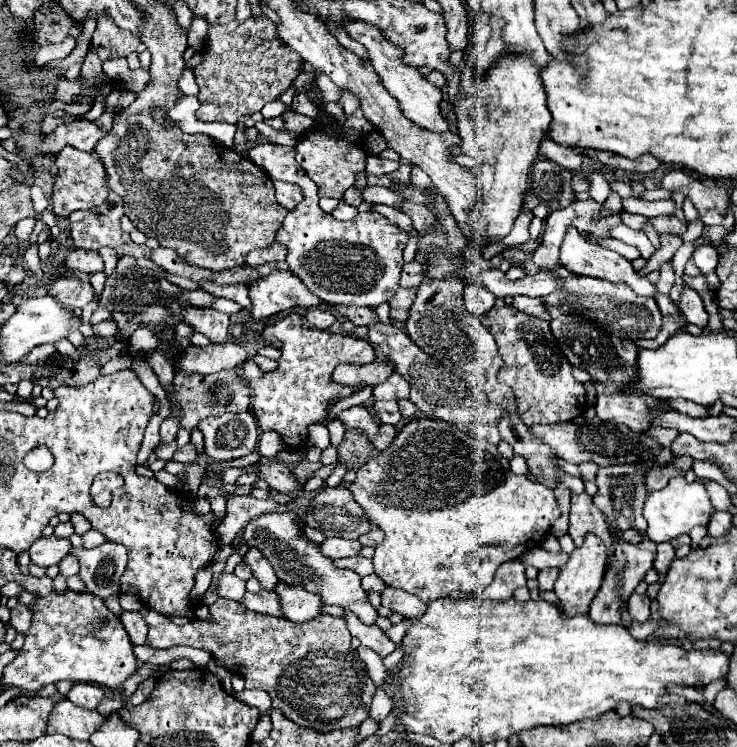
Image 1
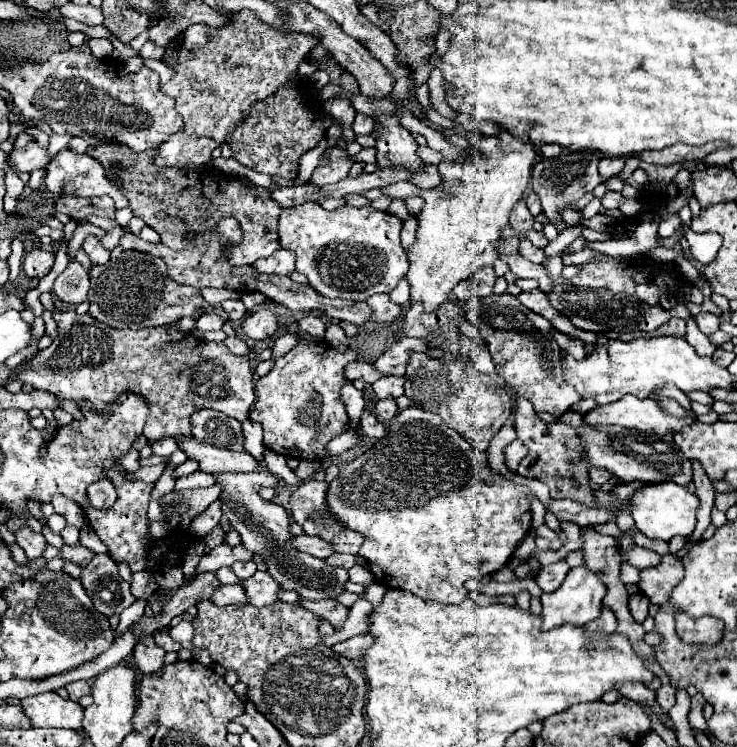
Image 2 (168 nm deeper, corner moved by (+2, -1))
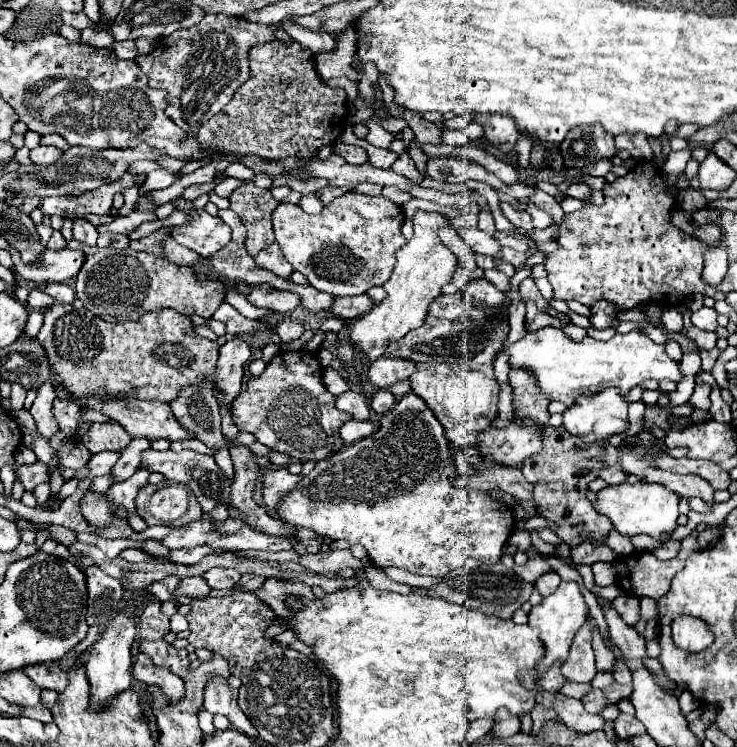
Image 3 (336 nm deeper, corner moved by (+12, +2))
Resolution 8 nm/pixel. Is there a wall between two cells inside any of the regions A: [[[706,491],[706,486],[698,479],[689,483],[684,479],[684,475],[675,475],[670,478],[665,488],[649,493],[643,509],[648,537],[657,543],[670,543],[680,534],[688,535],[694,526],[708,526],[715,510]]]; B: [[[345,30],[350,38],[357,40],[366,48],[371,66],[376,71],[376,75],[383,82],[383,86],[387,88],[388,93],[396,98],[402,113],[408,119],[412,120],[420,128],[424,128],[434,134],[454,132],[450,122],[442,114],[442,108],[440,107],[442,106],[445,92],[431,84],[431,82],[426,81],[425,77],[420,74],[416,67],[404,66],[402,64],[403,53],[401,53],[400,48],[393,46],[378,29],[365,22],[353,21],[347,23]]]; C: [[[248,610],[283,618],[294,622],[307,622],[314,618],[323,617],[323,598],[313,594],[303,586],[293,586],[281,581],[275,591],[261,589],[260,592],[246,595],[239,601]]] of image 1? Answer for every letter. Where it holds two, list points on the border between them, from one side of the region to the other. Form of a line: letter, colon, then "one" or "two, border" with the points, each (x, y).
A: one
B: one
C: two, border (275, 591), (282, 602), (284, 616)

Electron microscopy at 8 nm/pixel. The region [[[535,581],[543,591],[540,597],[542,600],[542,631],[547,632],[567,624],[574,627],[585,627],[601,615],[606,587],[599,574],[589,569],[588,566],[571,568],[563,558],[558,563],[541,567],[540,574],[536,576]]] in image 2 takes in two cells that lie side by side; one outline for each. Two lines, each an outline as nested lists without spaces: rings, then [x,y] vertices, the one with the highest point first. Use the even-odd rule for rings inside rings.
[[[563,558],[558,563],[541,567],[540,574],[536,576],[535,581],[543,592],[552,593],[552,591],[557,591],[558,587],[562,586],[569,569],[571,569],[570,565]]]
[[[576,566],[569,569],[562,586],[558,587],[557,591],[543,592],[540,597],[542,600],[541,630],[547,632],[567,624],[574,627],[585,627],[601,615],[605,593],[606,587],[599,574],[589,569],[588,566]]]

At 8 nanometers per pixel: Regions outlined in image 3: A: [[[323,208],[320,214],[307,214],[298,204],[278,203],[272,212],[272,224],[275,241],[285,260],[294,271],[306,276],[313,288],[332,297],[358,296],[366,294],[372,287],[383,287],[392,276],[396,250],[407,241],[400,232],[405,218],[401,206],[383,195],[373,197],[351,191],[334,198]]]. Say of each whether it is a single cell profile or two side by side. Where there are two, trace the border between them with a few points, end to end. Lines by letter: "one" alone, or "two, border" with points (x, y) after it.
A: one

